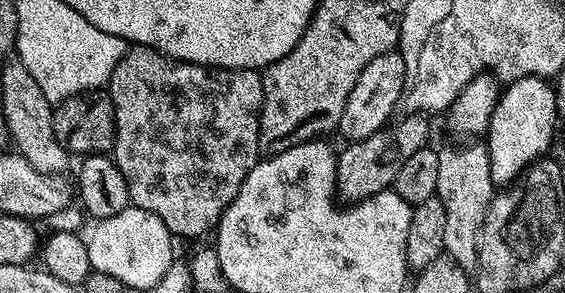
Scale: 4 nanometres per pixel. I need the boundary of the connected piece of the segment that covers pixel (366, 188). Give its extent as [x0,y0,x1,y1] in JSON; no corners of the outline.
[337,114,430,204]

